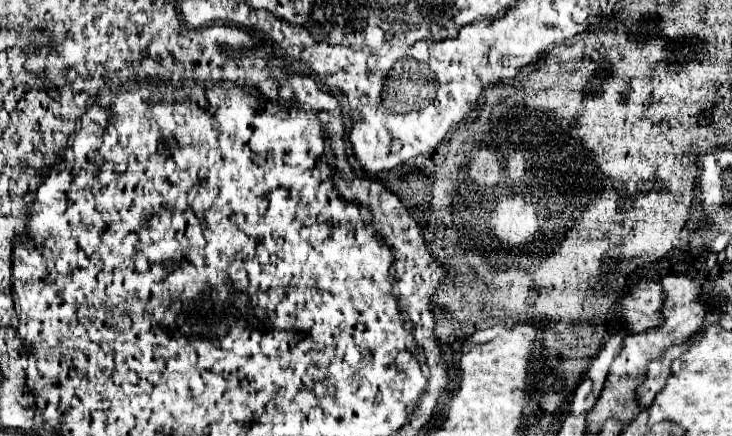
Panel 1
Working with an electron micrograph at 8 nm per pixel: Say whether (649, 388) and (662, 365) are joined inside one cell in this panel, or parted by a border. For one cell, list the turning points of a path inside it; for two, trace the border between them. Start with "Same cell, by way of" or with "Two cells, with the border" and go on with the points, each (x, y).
Same cell, by way of (660, 379)

